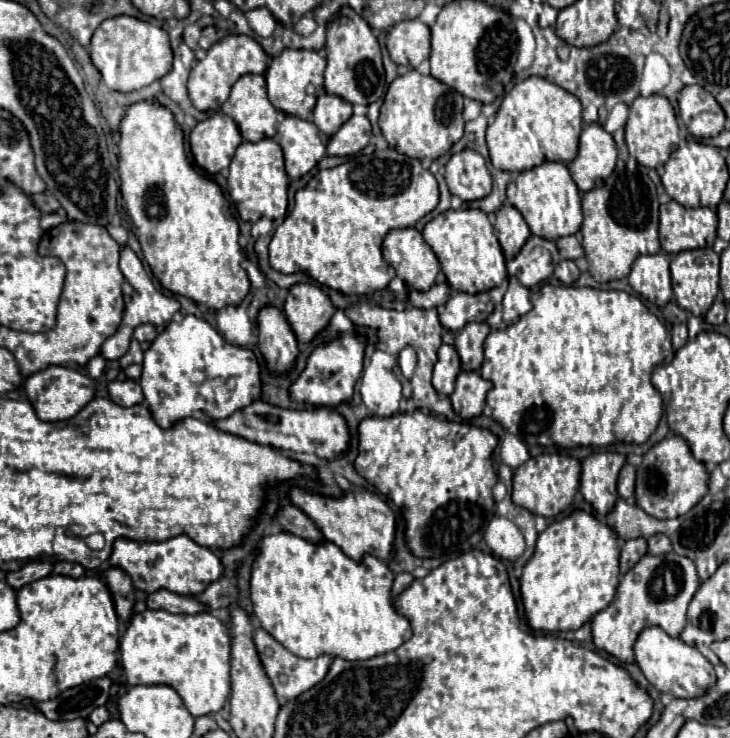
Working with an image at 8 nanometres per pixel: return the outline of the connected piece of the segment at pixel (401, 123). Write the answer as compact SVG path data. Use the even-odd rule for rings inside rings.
M415 68L391 82L381 104L379 128L387 144L411 158L435 160L443 156L463 136L463 126L463 96L437 78L423 76Z

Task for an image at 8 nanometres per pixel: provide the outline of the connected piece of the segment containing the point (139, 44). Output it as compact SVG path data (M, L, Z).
M117 16L105 20L91 38L91 62L101 72L103 80L111 90L133 92L161 80L169 68L173 68L173 50L169 34L145 20L133 16Z

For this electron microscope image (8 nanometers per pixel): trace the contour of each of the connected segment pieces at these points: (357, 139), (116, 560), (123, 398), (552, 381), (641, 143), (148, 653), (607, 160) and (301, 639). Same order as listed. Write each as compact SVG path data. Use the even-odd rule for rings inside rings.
M351 116L327 142L329 156L351 156L369 144L371 124L367 116Z
M175 536L163 542L139 542L129 538L119 538L113 544L113 554L109 558L111 566L119 566L123 572L135 580L135 588L151 594L161 588L183 594L199 596L213 580L219 580L223 574L223 564L217 554L209 548L195 544L189 536Z
M125 380L125 382L111 382L109 384L109 398L119 404L119 406L135 406L135 404L141 404L145 400L143 392L141 392L141 386L135 382L135 380Z
M545 284L539 290L531 294L531 312L521 316L517 322L511 322L505 328L493 330L485 340L485 362L481 366L481 376L493 382L493 388L487 394L487 406L491 408L493 420L497 420L501 426L505 426L511 434L523 438L527 444L541 444L541 446L561 446L561 448L573 448L573 446L607 446L613 442L633 442L643 444L657 428L661 414L663 414L663 400L657 388L651 382L651 372L657 364L661 364L671 350L671 338L661 320L643 304L641 298L619 292L619 290L595 290L595 288L583 288L583 286L555 286Z
M659 94L637 96L629 104L629 118L625 124L625 142L627 142L629 154L639 164L647 168L661 168L679 144L679 126L677 126L677 116L671 102Z
M145 610L135 614L121 640L121 662L129 686L169 684L195 718L219 712L231 692L231 636L225 624L209 612L169 614L165 610Z
M589 124L579 138L579 154L569 164L569 172L579 190L587 192L595 188L599 180L605 180L617 162L617 144L613 136L601 124Z
M283 532L265 536L261 552L253 562L251 574L251 602L255 618L261 626L279 640L289 652L301 658L317 658L329 654L343 660L369 660L373 656L391 652L411 638L411 624L393 604L393 572L375 556L365 556L363 562L355 562L343 554L343 550L331 542L311 544L295 534Z

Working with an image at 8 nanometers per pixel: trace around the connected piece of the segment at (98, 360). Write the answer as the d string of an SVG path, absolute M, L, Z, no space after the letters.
M95 356L93 360L89 360L87 372L89 372L91 378L99 378L103 374L103 370L105 370L105 360L101 356Z

